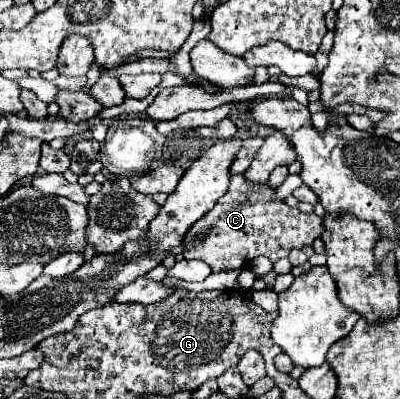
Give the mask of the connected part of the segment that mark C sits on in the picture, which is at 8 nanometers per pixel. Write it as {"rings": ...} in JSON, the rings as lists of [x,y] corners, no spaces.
{"rings":[[[243,174],[231,176],[227,194],[185,234],[183,254],[187,260],[197,258],[209,264],[213,272],[223,272],[249,266],[257,256],[267,256],[271,262],[277,262],[279,258],[287,258],[293,248],[311,246],[321,236],[321,218],[313,212],[303,214],[297,208],[289,208],[283,200],[275,200],[275,190],[269,184],[251,194],[247,190],[249,184],[245,184]]]}

